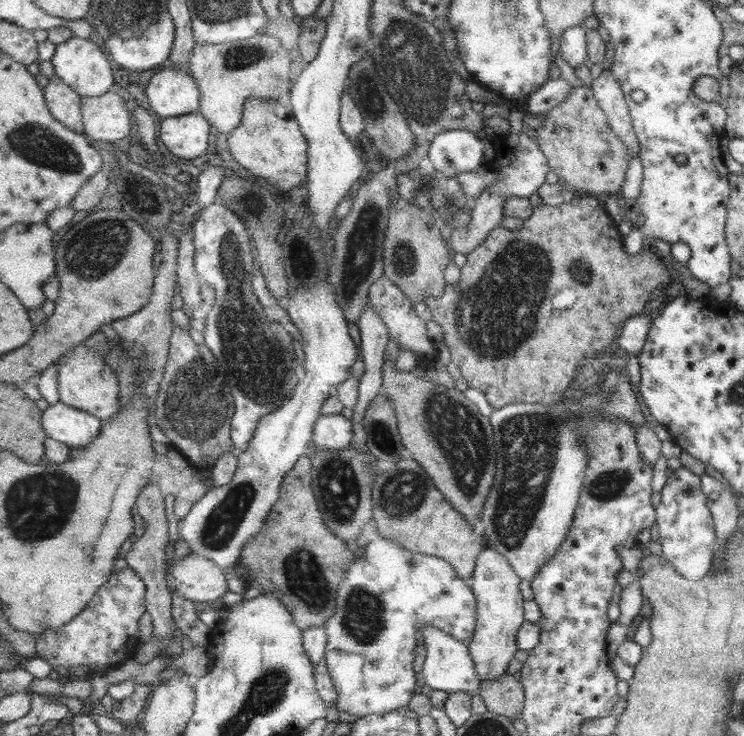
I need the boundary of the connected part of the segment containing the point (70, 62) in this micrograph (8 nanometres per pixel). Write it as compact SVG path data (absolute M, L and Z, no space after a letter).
M72 37L64 44L58 45L56 57L53 59L57 75L64 79L83 97L101 97L109 93L116 84L110 57L103 44L93 39Z

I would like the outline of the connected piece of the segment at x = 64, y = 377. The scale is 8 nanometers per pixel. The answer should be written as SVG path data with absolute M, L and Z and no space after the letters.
M82 344L70 350L56 365L60 366L61 400L65 404L94 414L104 422L122 412L121 380L118 371L106 361L106 356Z

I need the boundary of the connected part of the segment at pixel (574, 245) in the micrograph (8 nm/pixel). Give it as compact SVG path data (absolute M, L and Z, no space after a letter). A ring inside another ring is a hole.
M578 194L570 201L555 206L542 203L533 207L530 218L527 218L519 229L507 229L502 225L494 229L490 233L490 237L473 253L469 254L468 264L463 268L462 280L455 285L449 284L441 297L430 297L426 300L431 305L433 319L443 327L444 340L450 348L452 361L460 366L469 385L483 391L495 409L502 409L504 406L518 402L544 406L560 403L560 400L564 400L564 390L570 384L578 382L580 371L586 363L598 358L606 347L612 344L616 330L621 328L623 322L634 315L647 312L652 292L669 283L672 275L666 260L650 250L636 254L626 252L622 244L624 236L618 232L617 225L606 212L605 203L588 195ZM560 290L572 290L576 294L576 300L570 304L570 308L560 309L554 306L552 300L558 296Z

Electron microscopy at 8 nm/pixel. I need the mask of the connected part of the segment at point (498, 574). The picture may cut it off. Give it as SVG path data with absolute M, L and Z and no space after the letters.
M489 546L481 554L471 583L478 595L478 630L468 646L482 682L492 681L504 677L506 666L516 652L518 628L525 624L525 608L522 608L525 602L520 594L520 577L506 555Z

